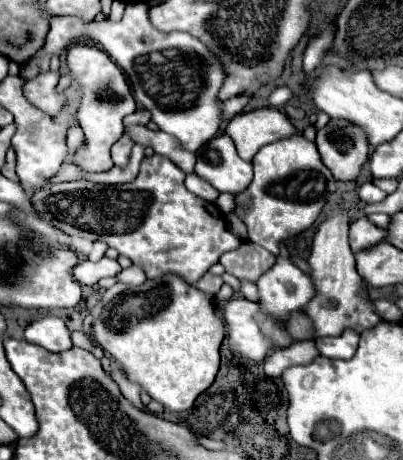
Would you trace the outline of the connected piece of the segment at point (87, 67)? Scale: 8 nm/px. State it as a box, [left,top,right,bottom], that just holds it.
[66,46,136,172]

